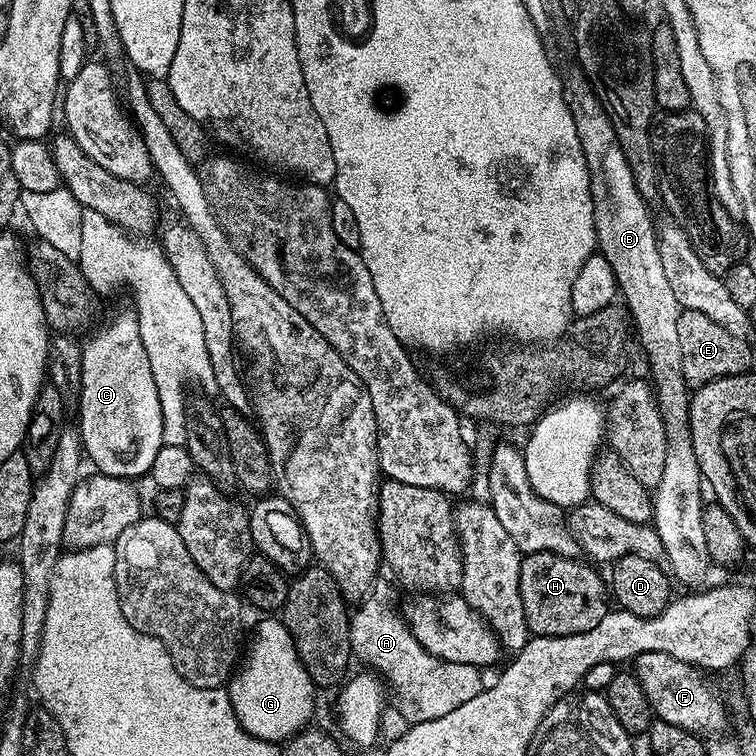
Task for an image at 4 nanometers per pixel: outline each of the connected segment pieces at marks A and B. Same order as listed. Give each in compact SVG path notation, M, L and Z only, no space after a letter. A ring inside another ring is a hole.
M384 578L377 579L372 593L367 595L357 609L351 611L351 646L353 653L369 664L398 694L405 703L402 718L411 726L418 722L433 721L451 710L456 710L465 702L470 702L484 689L481 669L474 664L446 662L425 650L415 638L407 619L394 612L390 602L398 598L395 583Z
M579 78L570 84L570 103L572 117L578 130L578 138L582 142L582 150L588 159L588 170L592 174L592 200L596 203L596 243L599 251L608 259L610 266L616 275L622 300L628 303L627 311L630 318L636 322L636 330L640 334L640 344L648 355L648 364L652 367L654 383L654 397L659 405L660 413L664 418L664 430L668 434L666 446L665 469L662 472L662 480L653 489L652 525L662 540L664 556L671 575L679 584L701 587L705 582L712 559L709 554L709 544L706 542L704 526L704 502L699 488L702 488L702 477L698 466L697 456L694 454L692 435L688 432L688 402L690 399L690 386L684 380L682 374L682 350L678 346L678 318L682 311L681 306L674 298L669 283L666 282L665 268L661 263L661 255L658 252L657 221L652 220L652 214L648 210L649 203L638 190L634 182L634 174L624 157L624 151L620 149L620 143L616 137L616 131L612 125L603 104L592 91L587 79Z

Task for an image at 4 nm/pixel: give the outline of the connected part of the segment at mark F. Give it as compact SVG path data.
M650 652L636 657L634 671L653 713L672 726L682 726L682 730L705 734L716 728L724 720L724 700L716 693L716 688L707 680L705 673L694 664L687 664L671 654Z

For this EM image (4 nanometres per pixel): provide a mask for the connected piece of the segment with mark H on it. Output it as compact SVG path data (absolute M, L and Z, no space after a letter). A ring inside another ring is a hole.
M548 552L525 555L520 562L520 597L529 633L532 636L565 636L582 634L598 626L610 610L610 588L605 577L603 580L595 570L591 563L580 558Z

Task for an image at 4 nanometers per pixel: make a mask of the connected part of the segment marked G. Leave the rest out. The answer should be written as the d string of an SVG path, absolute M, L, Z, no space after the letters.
M264 618L252 636L252 645L247 645L242 656L242 666L233 671L226 684L230 706L234 706L234 714L242 726L254 738L271 740L273 742L287 742L297 732L309 727L312 711L316 708L317 685L313 684L306 666L300 661L298 650L294 646L294 638L285 626L283 619Z

